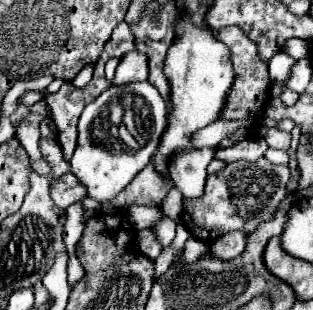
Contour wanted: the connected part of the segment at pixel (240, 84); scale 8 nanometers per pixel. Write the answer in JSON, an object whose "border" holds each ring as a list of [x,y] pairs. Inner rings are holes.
{"border":[[[224,26],[220,30],[212,30],[212,34],[216,36],[216,40],[220,40],[222,44],[228,46],[230,50],[230,60],[234,66],[234,82],[232,88],[228,90],[228,96],[224,102],[224,114],[220,116],[222,120],[246,120],[246,126],[242,126],[240,130],[236,130],[232,136],[224,138],[218,148],[230,148],[236,146],[238,142],[246,140],[246,138],[254,138],[256,136],[256,128],[258,124],[252,120],[254,114],[260,114],[268,102],[268,92],[270,92],[270,74],[268,74],[268,64],[260,60],[258,56],[258,48],[256,42],[252,42],[248,36],[244,36],[244,32],[238,26]]]}

